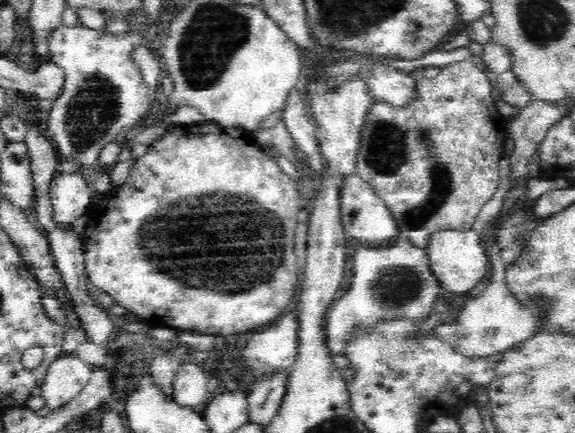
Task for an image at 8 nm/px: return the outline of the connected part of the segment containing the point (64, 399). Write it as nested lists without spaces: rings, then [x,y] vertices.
[[[62,350],[50,366],[42,388],[42,397],[51,410],[64,407],[87,388],[93,376],[92,366],[84,363],[75,352]]]

